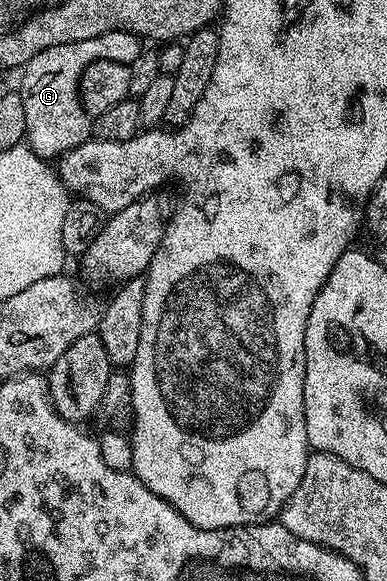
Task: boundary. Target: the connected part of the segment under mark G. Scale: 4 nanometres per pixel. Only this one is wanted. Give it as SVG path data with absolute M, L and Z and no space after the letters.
M112 30L108 34L100 34L100 38L84 38L84 42L68 42L64 46L52 46L36 54L36 58L27 62L21 73L20 91L24 98L26 119L25 143L30 145L36 155L50 162L91 139L92 124L89 119L84 118L82 99L78 97L84 70L97 60L131 65L142 51L144 44L139 37L124 30Z

